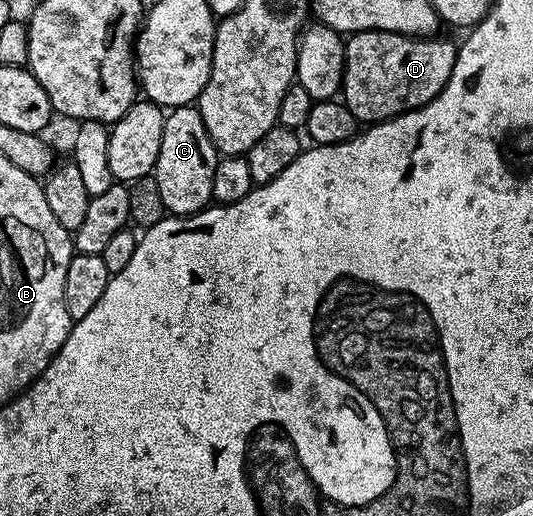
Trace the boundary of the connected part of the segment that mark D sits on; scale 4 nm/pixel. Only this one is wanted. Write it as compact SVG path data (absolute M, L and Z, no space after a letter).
M357 31L346 40L344 49L344 71L341 88L341 101L353 113L353 117L363 125L382 123L406 111L424 107L449 81L455 64L456 44L440 37L420 37L402 35L392 31Z

